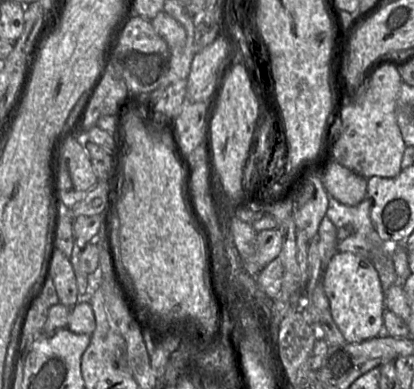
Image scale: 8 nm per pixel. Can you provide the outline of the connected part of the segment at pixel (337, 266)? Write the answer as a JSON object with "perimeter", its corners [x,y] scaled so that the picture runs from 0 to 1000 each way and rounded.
{"perimeter":[[[814,648],[783,699],[778,728],[800,812],[841,882],[935,861],[925,856],[928,753],[915,704],[894,668],[845,648]]]}

